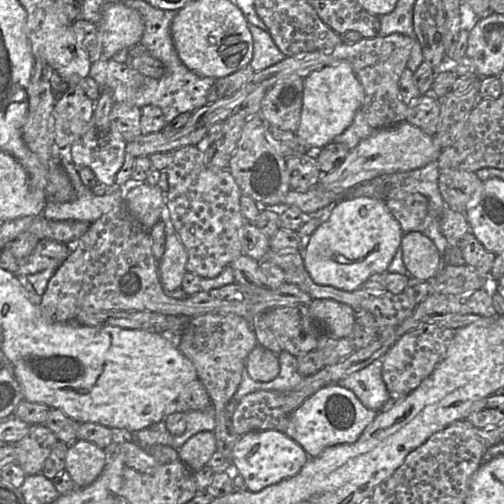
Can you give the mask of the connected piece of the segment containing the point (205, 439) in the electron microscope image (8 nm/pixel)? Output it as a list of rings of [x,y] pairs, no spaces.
[[[213,432],[197,433],[188,439],[178,450],[179,460],[193,472],[207,466],[212,454],[216,451],[216,441]]]

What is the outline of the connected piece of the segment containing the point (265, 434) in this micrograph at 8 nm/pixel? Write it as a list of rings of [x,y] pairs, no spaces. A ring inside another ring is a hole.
[[[264,430],[250,432],[238,438],[230,459],[234,473],[240,475],[246,490],[256,493],[296,475],[308,461],[303,448],[283,432]]]

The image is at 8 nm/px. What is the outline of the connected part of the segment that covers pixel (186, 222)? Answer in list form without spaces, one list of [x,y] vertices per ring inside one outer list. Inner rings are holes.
[[[199,144],[174,152],[167,173],[166,205],[172,227],[186,248],[186,271],[214,278],[243,254],[241,231],[245,219],[240,210],[241,190],[227,169],[209,168]]]

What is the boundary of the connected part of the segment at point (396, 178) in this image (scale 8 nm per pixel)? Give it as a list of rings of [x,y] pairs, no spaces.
[[[432,161],[426,166],[419,169],[382,175],[374,178],[373,180],[361,183],[349,189],[345,193],[345,198],[373,197],[386,202],[388,199],[402,198],[404,197],[404,195],[408,195],[410,193],[420,193],[424,195],[428,199],[428,213],[424,219],[423,234],[433,241],[439,253],[441,254],[441,256],[443,256],[450,242],[442,233],[440,227],[440,221],[445,209],[445,202],[438,187],[439,174],[440,168],[438,161]]]

